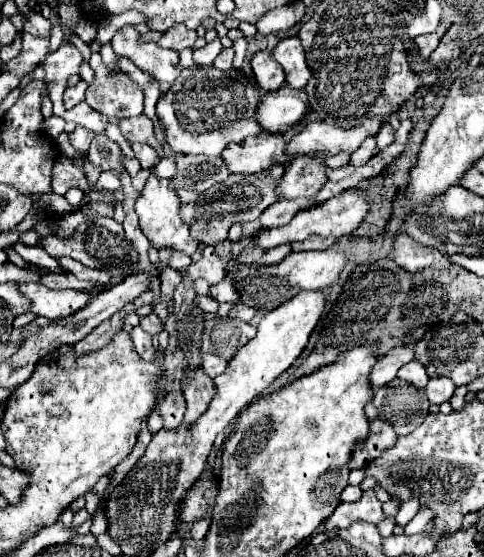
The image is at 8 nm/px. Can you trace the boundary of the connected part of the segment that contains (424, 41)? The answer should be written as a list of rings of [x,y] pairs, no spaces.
[[[439,25],[439,29],[435,31],[435,35],[425,35],[425,37],[413,39],[413,43],[415,43],[415,47],[417,47],[417,53],[419,53],[419,61],[429,61],[431,53],[435,51],[435,47],[437,47],[437,43],[439,43],[439,39],[443,37],[445,31],[447,31],[447,29],[445,29],[443,25]]]

